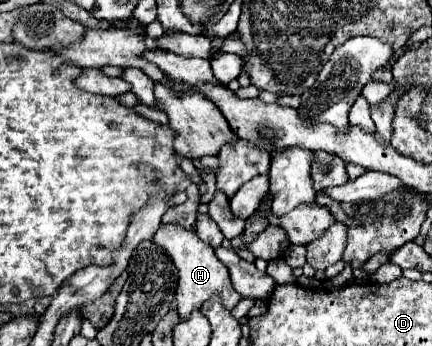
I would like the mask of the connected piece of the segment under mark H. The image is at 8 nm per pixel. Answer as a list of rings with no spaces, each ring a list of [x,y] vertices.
[[[168,223],[168,225],[160,225],[160,229],[156,231],[152,241],[158,243],[172,257],[172,263],[176,265],[176,269],[180,273],[178,287],[176,287],[176,307],[178,307],[180,319],[186,319],[192,309],[200,309],[200,305],[216,293],[222,295],[222,301],[228,309],[236,307],[236,303],[240,301],[240,295],[232,287],[228,269],[216,259],[214,249],[208,243],[204,243],[194,231]]]

